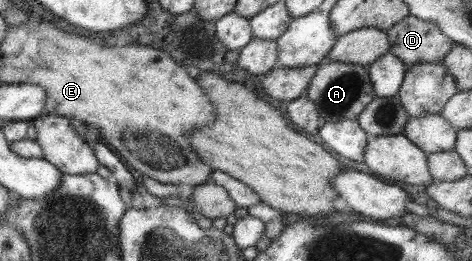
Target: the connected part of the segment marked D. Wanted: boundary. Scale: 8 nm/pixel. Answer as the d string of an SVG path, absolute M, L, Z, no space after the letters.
M413 16L401 18L387 31L389 52L406 66L436 62L441 63L454 42L440 32L436 23Z

